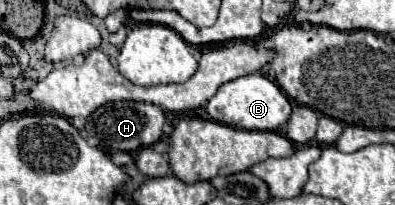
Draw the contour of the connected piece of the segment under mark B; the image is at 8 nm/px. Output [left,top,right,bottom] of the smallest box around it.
[206,74,292,130]

